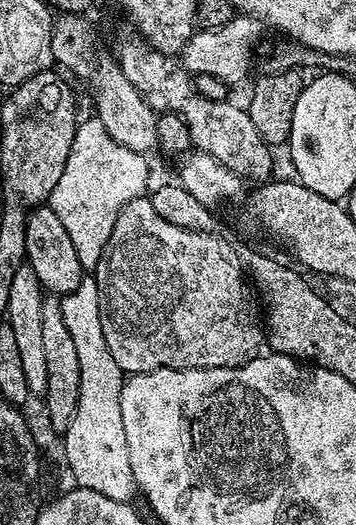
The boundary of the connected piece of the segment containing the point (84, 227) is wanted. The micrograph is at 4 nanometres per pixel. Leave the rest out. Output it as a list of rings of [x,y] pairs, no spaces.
[[[89,117],[78,122],[63,177],[59,177],[59,185],[55,185],[49,195],[47,206],[59,217],[59,221],[63,221],[75,245],[75,253],[79,253],[82,268],[97,268],[99,257],[111,237],[111,229],[115,229],[115,221],[123,205],[146,194],[150,183],[149,163],[145,159],[148,158],[142,152],[119,145],[119,141],[107,133],[103,121]]]

